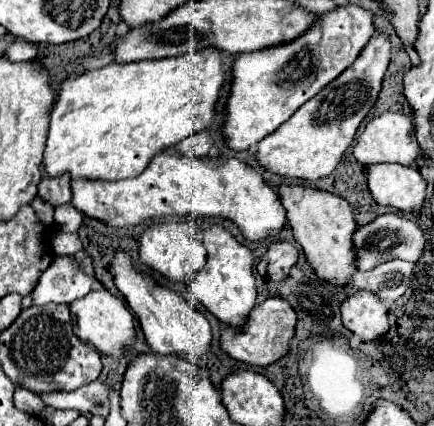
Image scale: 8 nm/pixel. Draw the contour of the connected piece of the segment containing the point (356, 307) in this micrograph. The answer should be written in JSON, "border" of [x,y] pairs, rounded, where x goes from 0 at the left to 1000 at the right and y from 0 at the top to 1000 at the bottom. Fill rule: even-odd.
{"border":[[[823,681],[818,695],[800,700],[786,714],[786,742],[790,765],[841,803],[864,798],[896,775],[892,723],[878,714],[873,695],[850,681]]]}

